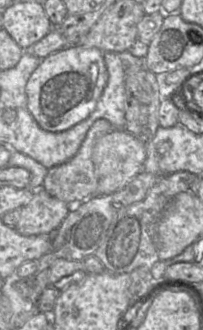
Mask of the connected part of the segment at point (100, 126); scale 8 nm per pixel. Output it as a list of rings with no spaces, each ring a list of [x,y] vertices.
[[[96,120],[76,155],[69,161],[48,169],[41,189],[71,206],[93,196],[97,188],[92,162],[94,143],[96,139],[113,130],[113,126],[107,120]]]

